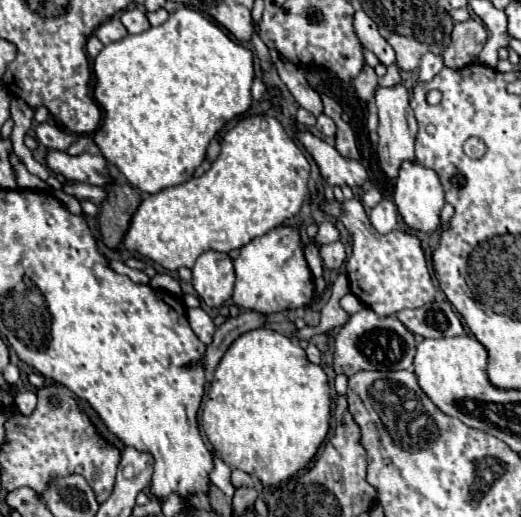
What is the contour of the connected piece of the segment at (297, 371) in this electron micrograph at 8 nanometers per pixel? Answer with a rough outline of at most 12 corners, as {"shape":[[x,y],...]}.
{"shape":[[242,334],[202,428],[276,486],[330,430],[326,372],[290,338]]}

